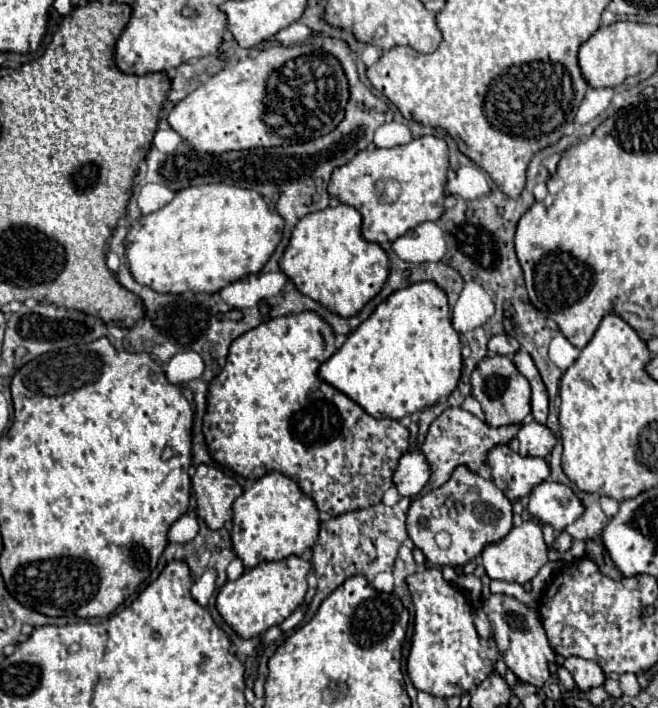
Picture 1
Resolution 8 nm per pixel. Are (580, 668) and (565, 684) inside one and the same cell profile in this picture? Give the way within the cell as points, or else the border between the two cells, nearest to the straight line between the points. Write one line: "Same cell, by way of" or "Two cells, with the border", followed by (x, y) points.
Two cells, with the border (562, 665), (565, 667), (565, 669), (567, 669), (567, 671), (569, 671), (569, 673), (571, 673), (573, 679), (575, 680), (576, 686)

